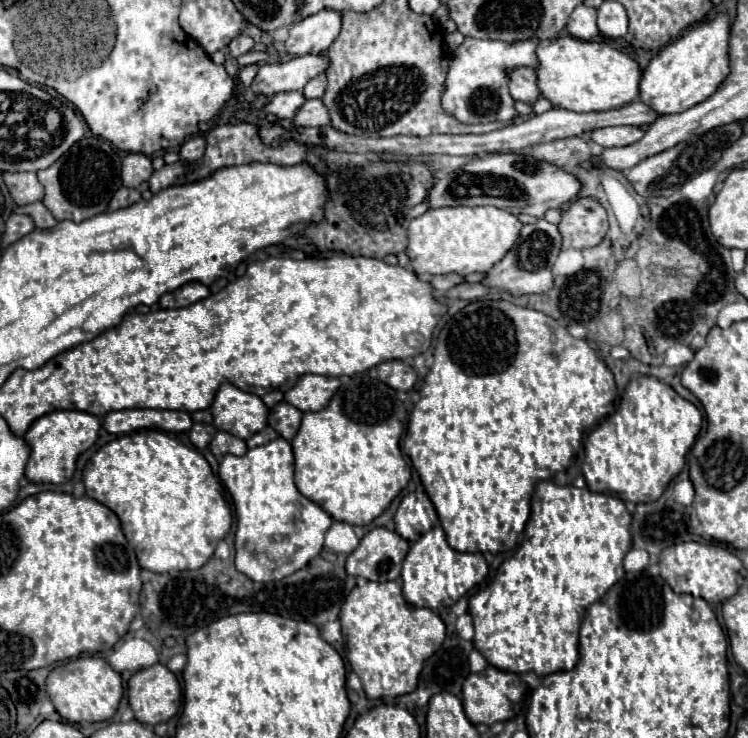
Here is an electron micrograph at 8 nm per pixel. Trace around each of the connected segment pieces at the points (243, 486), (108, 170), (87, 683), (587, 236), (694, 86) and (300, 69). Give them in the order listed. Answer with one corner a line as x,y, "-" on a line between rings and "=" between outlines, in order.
277,438
269,444
251,448
245,456
227,454
219,464
219,478
229,490
237,514
235,568
243,572
247,578
251,578
253,582
281,580
301,570
309,560
313,560
321,552
323,536
333,520
321,506
299,494
293,482
293,450
285,438
=
99,136
79,140
61,160
53,166
37,172
39,182
45,188
43,204
57,220
83,222
107,210
109,200
121,188
121,156
=
81,656
51,670
47,678
47,694
67,722
101,722
113,718
117,712
123,698
123,680
101,656
=
577,198
559,222
563,248
589,248
597,246
607,232
607,212
593,198
=
719,12
713,20
695,24
681,38
667,44
645,68
639,100
645,100
661,114
679,114
707,100
729,74
729,32
729,14
=
305,54
295,56
281,64
261,64
255,80
255,94
277,94
285,90
303,90
309,80
323,74
329,66
329,58
325,54

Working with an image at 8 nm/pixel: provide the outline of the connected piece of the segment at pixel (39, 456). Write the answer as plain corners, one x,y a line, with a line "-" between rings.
55,410
39,420
33,422
33,426
27,430
25,440
31,446
31,456
25,468
25,476
31,482
49,482
49,484
61,484
69,482
75,472
75,462
81,452
91,448
99,436
101,420
89,412
79,410

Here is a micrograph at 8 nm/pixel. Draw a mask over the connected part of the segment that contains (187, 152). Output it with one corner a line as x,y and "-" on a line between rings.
193,136
187,142
183,142
183,146
179,148
179,156
181,156
181,160
187,160
187,162
199,160
205,152
205,146
207,144
205,144
203,136

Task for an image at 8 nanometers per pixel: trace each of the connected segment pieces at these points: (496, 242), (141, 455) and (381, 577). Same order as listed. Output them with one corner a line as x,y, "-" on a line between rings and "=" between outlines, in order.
455,206
455,208
429,208
423,216
411,220
407,228
407,256
417,274
449,274
461,272
489,272
509,248
517,242
521,222
517,216
495,206
=
137,430
101,446
83,470
83,484
89,498
105,504
119,516
141,568
151,572
201,568
231,528
231,508
225,488
213,476
207,460
197,450
161,430
=
387,528
369,530
359,548
347,556
347,572
355,578
375,582
397,580
401,576
401,562
409,550
409,542

